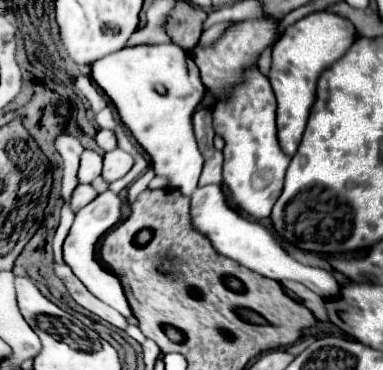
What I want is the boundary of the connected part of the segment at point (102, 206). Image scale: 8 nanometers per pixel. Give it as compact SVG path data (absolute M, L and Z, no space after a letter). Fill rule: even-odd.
M105 191L101 193L99 197L95 197L85 209L81 209L77 215L75 215L75 221L69 229L69 235L63 243L63 259L65 263L71 267L71 271L77 275L77 279L97 297L101 299L103 303L111 305L113 309L117 309L129 323L137 325L137 319L133 317L131 309L129 309L129 303L125 299L125 293L123 293L123 287L119 283L119 279L115 275L111 275L107 269L103 269L97 259L95 259L95 245L97 241L121 219L121 199L119 195L111 193L111 191Z

